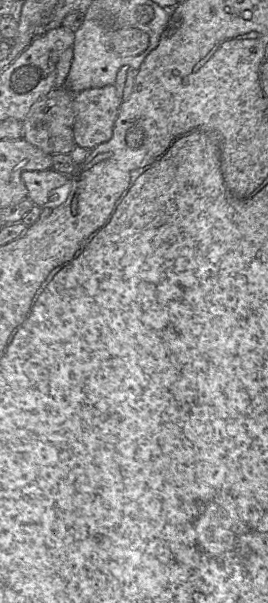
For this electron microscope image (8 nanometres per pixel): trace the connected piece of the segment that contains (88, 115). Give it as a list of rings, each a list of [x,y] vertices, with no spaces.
[[[113,84],[84,89],[75,94],[75,144],[92,149],[107,142],[112,136],[121,102]]]

